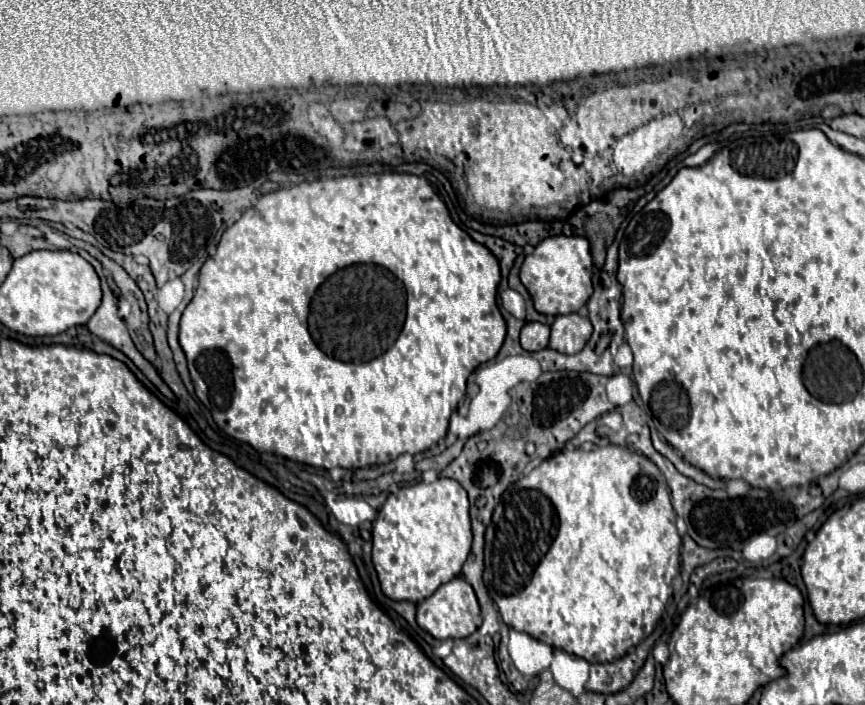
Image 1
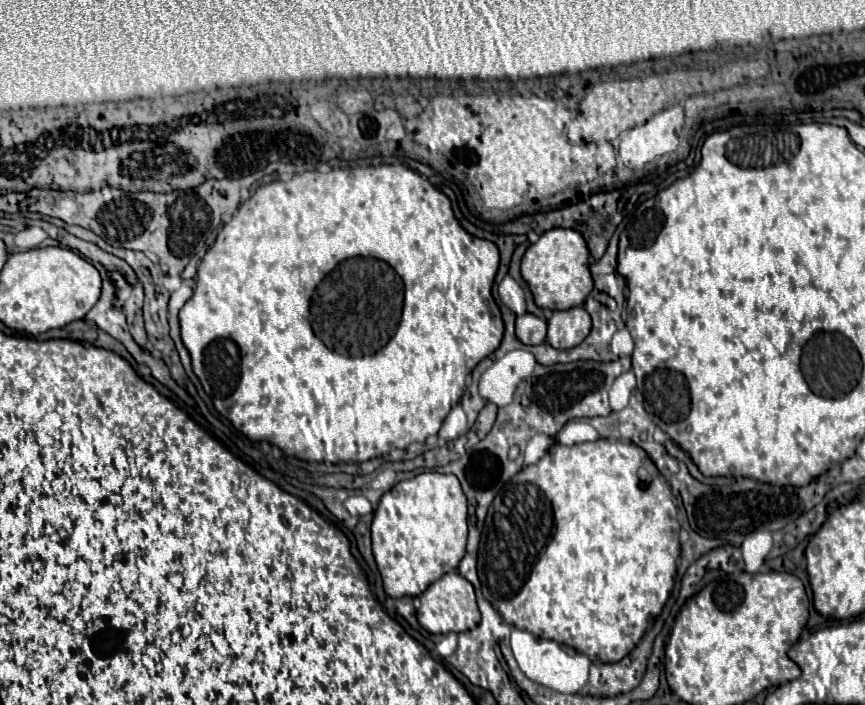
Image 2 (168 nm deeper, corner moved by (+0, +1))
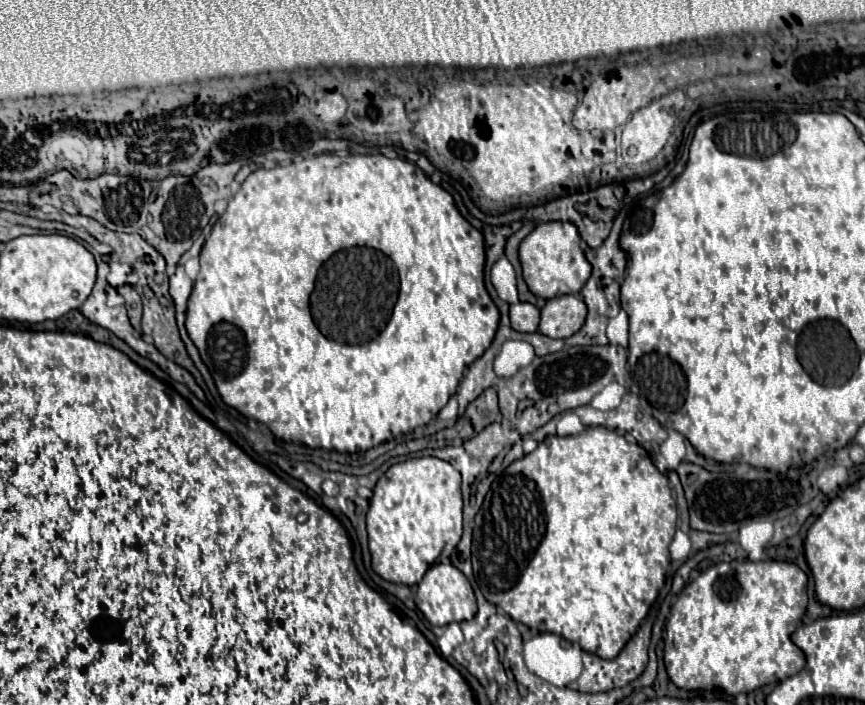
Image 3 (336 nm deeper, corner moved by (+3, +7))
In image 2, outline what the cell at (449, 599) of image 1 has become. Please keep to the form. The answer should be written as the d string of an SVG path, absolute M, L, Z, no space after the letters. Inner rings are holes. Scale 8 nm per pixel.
M448 572L434 584L430 584L420 594L420 608L418 608L418 622L432 634L448 634L448 632L466 632L478 626L480 612L476 606L476 596L472 584L462 578L458 572Z

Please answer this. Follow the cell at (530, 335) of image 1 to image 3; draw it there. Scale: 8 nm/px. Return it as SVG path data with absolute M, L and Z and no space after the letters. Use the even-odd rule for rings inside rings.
M527 302L513 304L509 316L511 316L511 326L517 332L537 332L539 328L541 314L533 304L527 304Z

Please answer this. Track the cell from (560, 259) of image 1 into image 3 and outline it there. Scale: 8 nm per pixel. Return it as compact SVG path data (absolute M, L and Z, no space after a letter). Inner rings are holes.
M545 222L539 224L519 246L519 260L523 278L535 296L545 300L577 294L591 276L591 264L581 250L581 238L571 222Z

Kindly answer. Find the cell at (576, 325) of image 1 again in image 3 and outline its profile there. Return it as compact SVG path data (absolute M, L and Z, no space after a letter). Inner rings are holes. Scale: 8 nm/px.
M559 296L547 300L541 310L539 332L549 338L569 338L573 336L587 318L587 306L579 296Z

